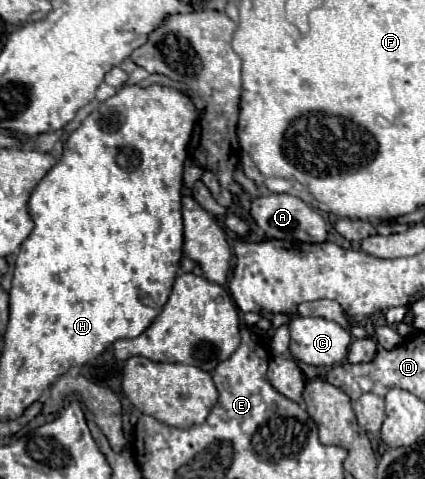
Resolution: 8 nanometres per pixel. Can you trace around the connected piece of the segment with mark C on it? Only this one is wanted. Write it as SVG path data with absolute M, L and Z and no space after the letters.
M294 316L288 328L292 336L290 352L296 360L318 368L328 368L346 360L352 338L340 324L326 318Z

